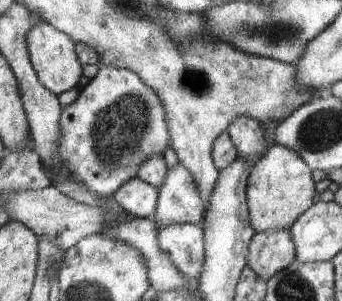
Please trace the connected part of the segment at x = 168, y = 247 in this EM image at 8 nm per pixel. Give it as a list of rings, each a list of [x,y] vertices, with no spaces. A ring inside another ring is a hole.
[[[199,225],[158,226],[160,248],[185,277],[196,279],[203,266],[203,232]]]

